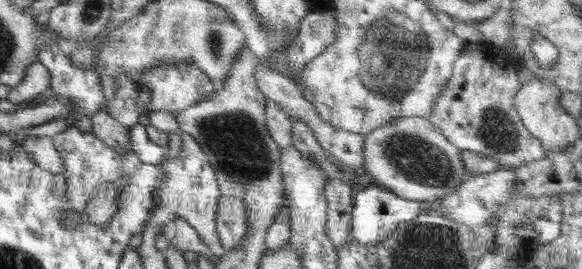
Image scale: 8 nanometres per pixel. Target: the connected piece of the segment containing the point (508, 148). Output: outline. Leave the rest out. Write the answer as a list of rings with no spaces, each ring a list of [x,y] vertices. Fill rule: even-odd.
[[[467,42],[459,57],[454,61],[451,79],[437,94],[430,118],[433,124],[459,149],[497,158],[501,168],[518,168],[525,163],[541,161],[551,156],[543,149],[541,141],[527,131],[519,117],[514,104],[515,96],[521,89],[518,68],[511,67],[500,52],[496,45],[489,42]]]

